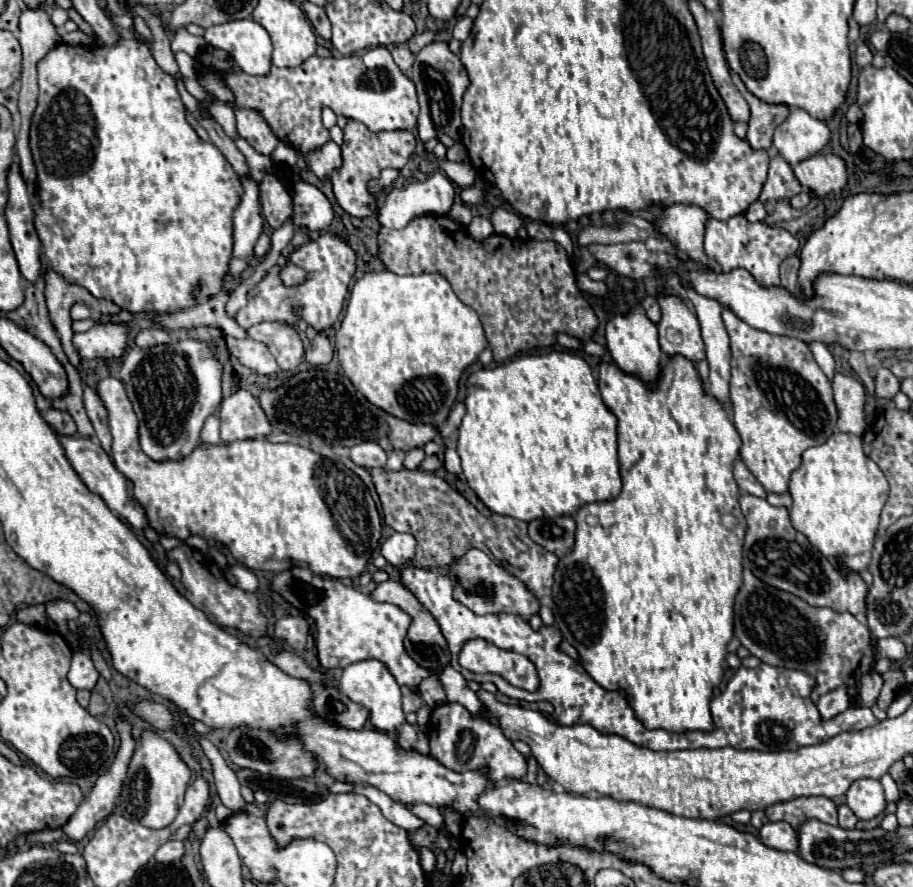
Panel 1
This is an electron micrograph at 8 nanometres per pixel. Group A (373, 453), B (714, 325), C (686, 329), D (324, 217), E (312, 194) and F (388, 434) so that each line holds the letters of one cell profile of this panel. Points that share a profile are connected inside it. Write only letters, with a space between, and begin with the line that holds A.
A
B
C
D E
F

